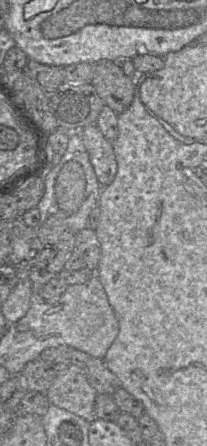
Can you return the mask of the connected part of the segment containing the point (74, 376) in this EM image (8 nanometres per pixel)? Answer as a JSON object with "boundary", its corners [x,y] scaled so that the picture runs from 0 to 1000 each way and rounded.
{"boundary":[[[353,816],[275,839],[222,879],[242,908],[348,924],[435,948],[464,939],[469,883],[430,859],[406,827]]]}

